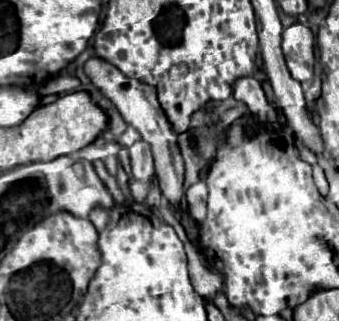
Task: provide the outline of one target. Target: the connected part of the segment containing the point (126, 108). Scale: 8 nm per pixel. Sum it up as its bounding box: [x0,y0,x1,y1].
[85,55,185,211]

